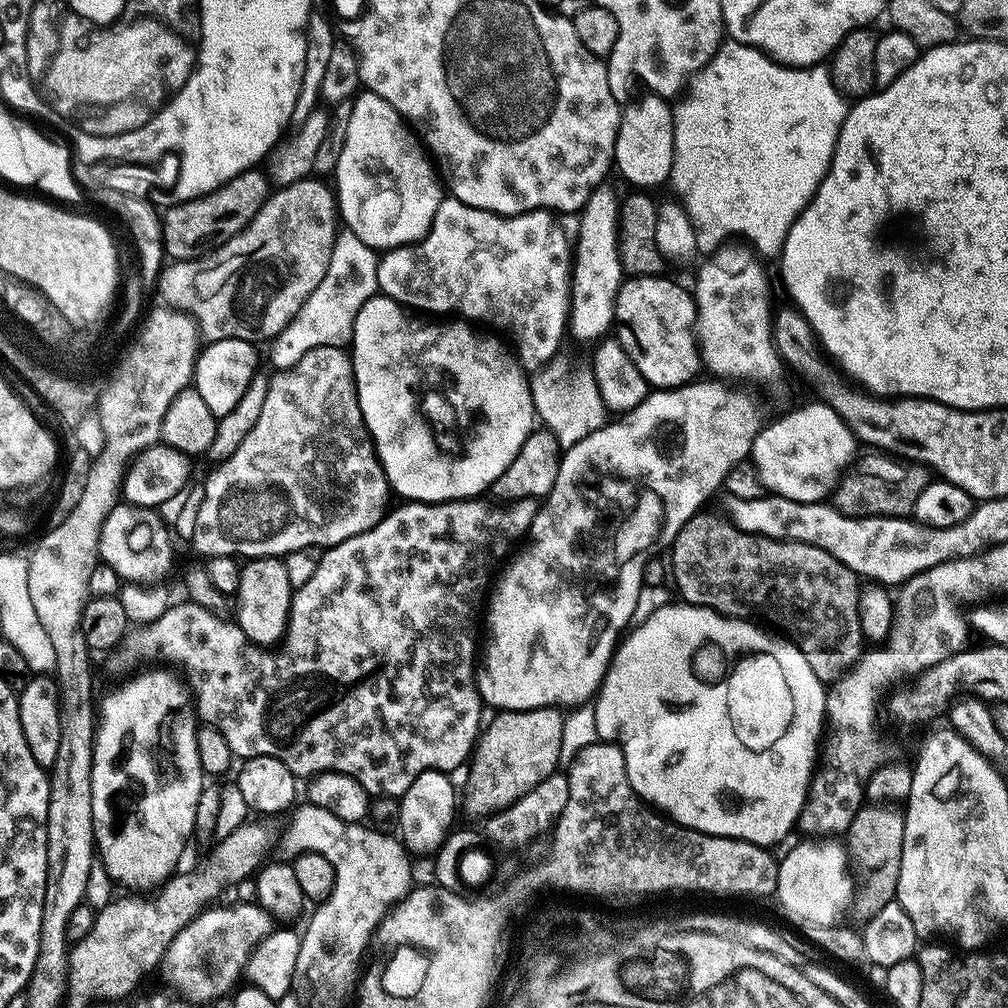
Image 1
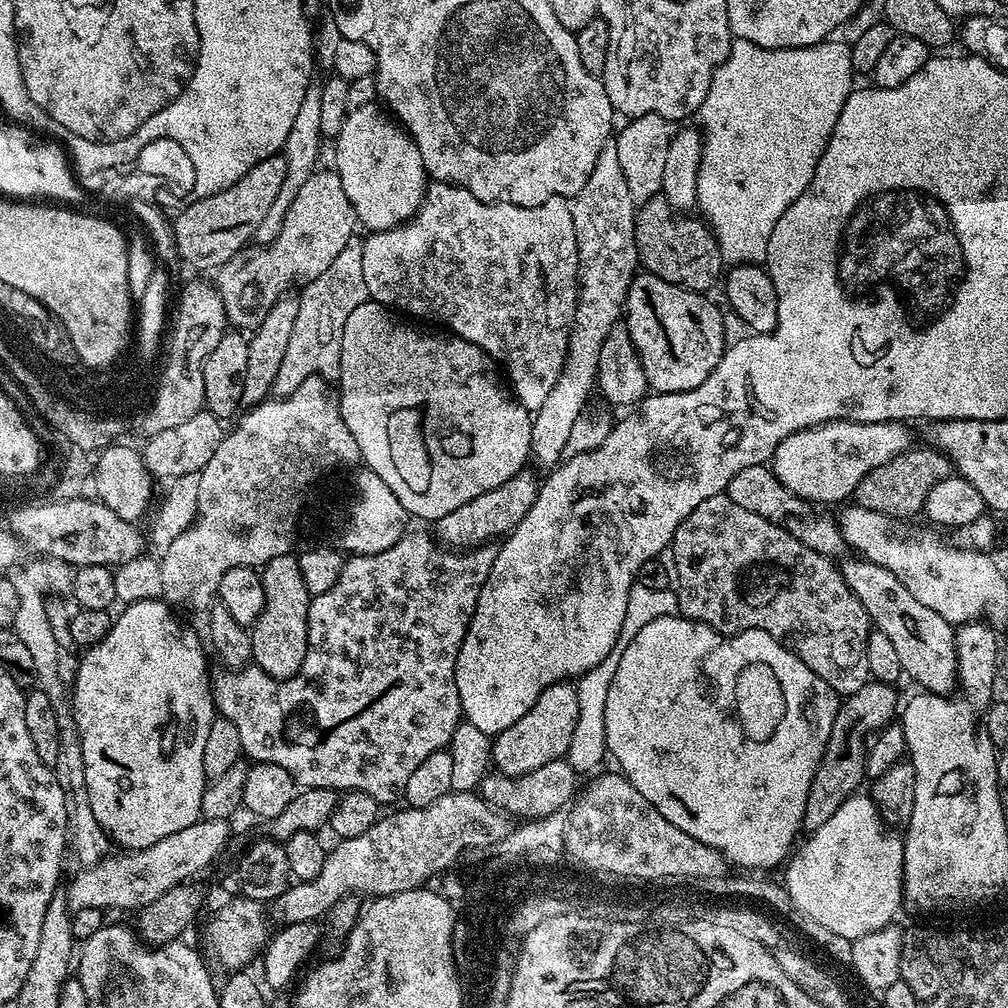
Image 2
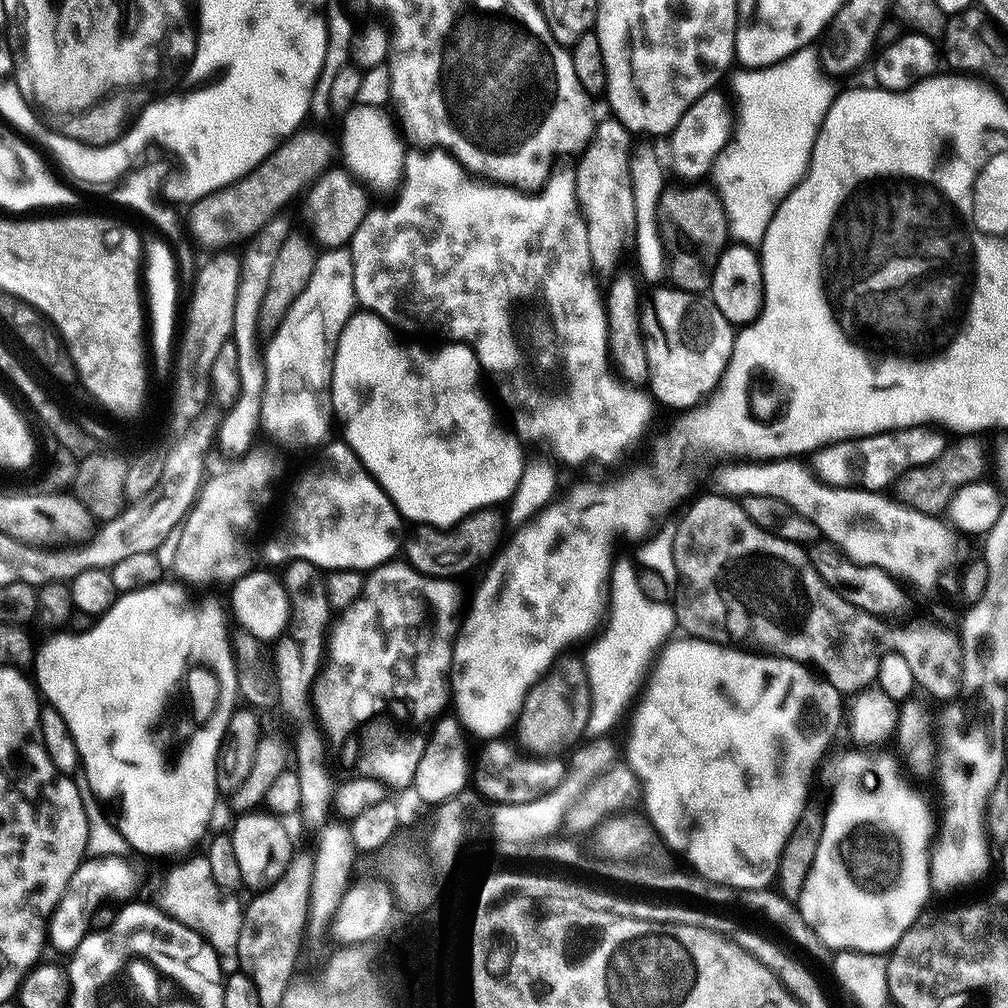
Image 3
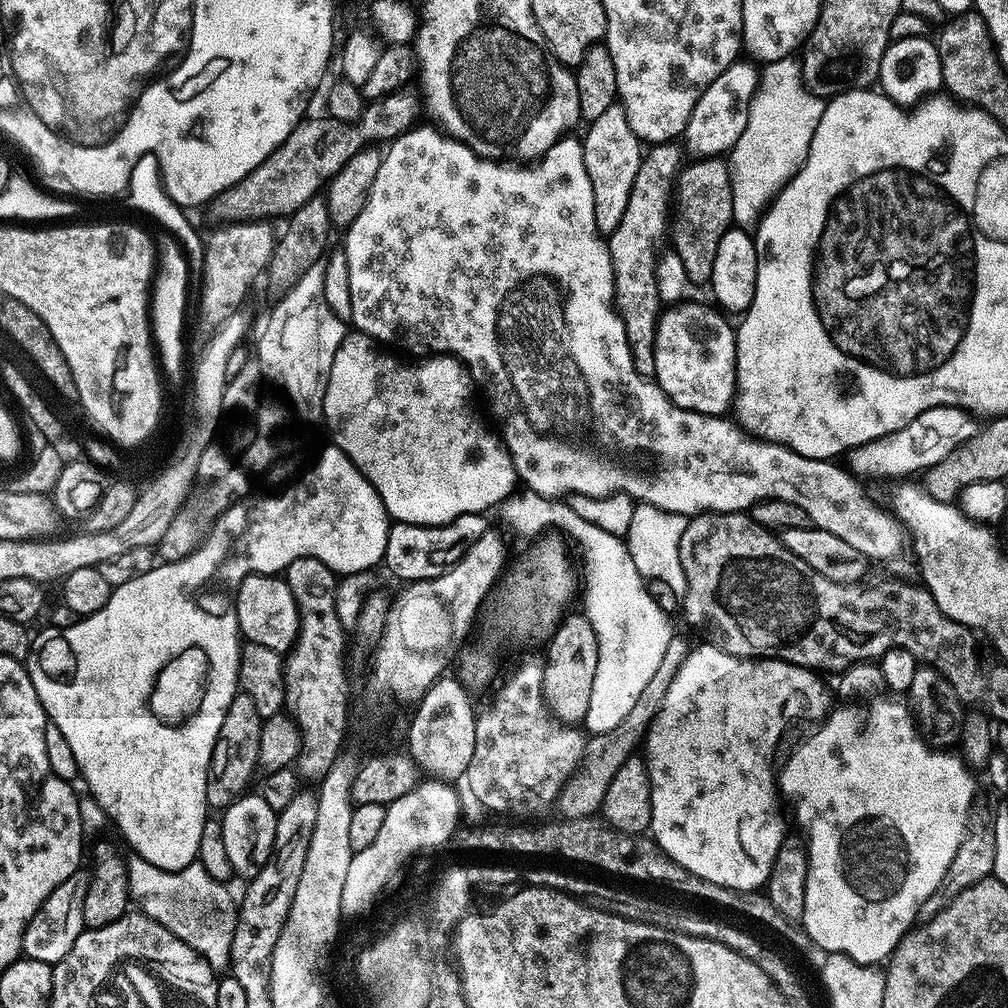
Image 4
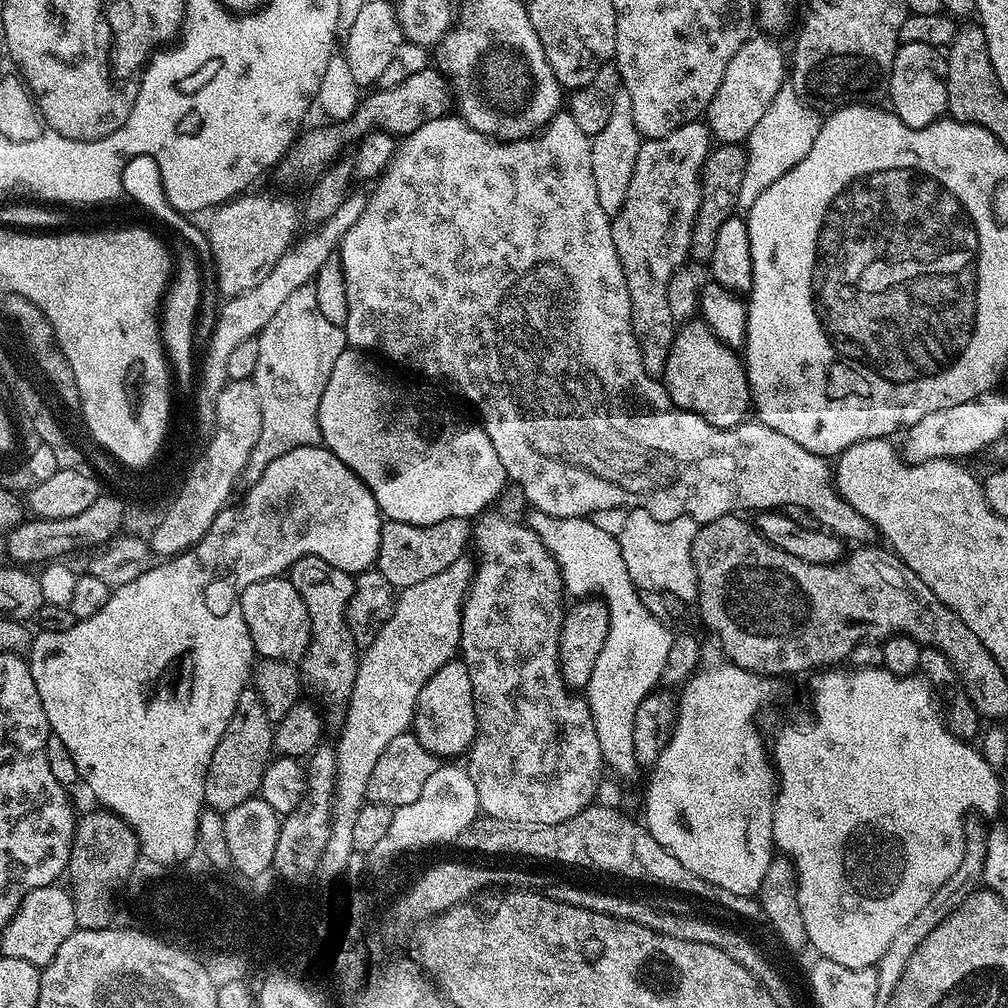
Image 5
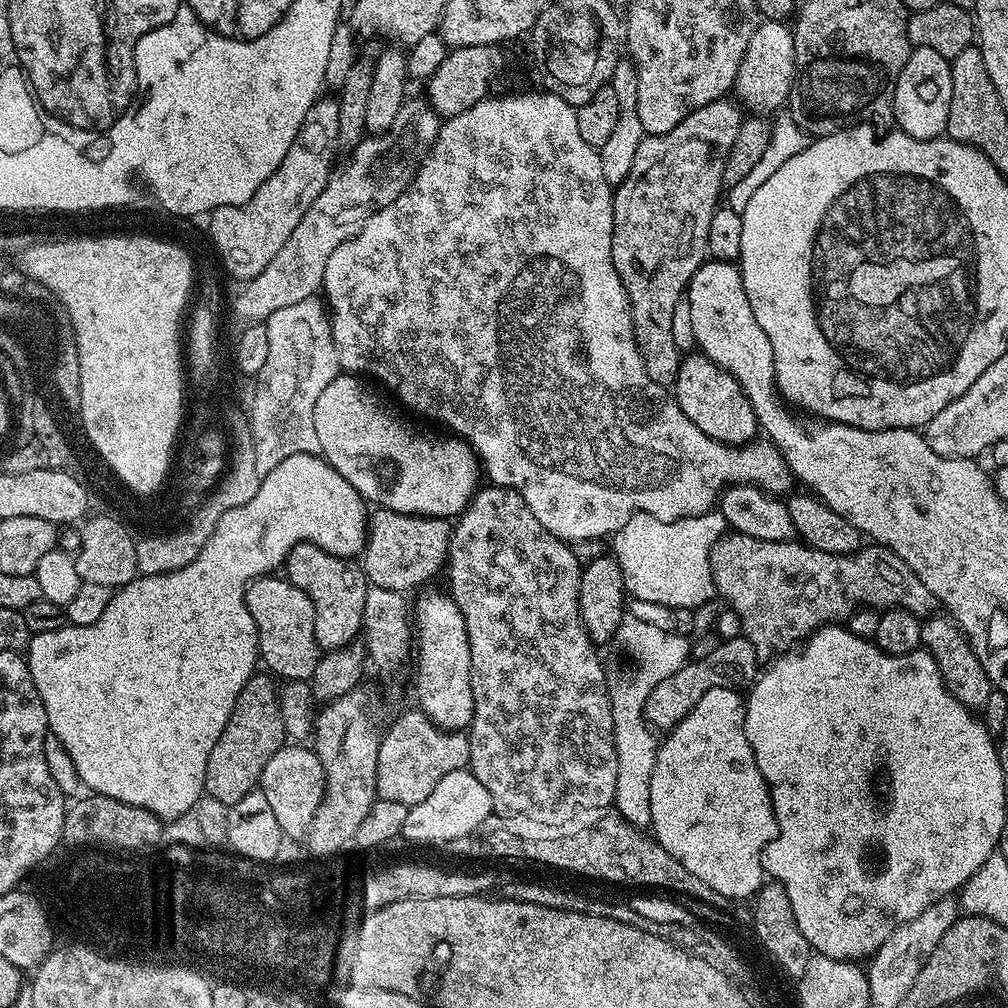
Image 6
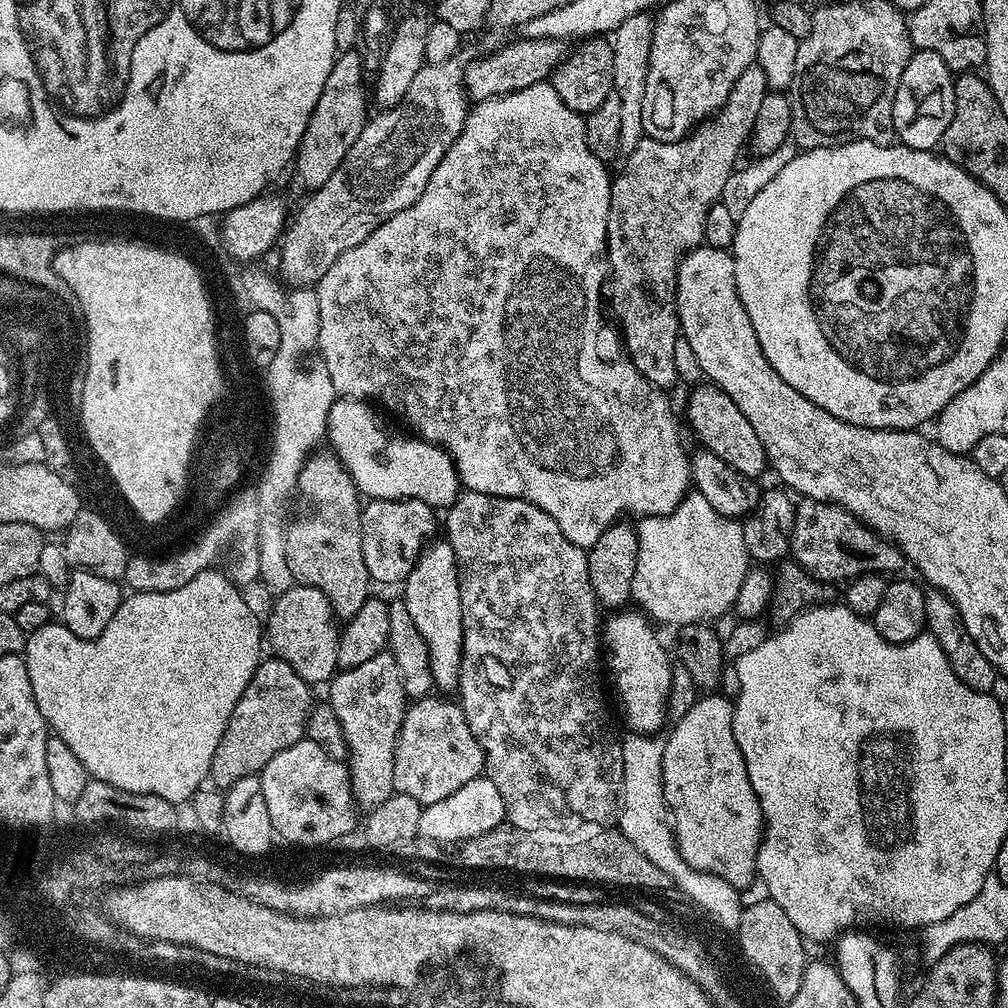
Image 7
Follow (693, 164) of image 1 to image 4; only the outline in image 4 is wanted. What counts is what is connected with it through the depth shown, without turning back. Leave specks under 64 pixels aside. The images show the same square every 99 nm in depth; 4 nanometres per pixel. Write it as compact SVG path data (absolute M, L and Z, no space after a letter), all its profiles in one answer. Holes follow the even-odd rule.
M799 59L773 60L765 63L763 68L748 111L746 130L742 130L730 153L732 218L745 230L759 225L768 205L799 172L808 157L810 142L814 130L818 130L825 106L825 101L805 86Z

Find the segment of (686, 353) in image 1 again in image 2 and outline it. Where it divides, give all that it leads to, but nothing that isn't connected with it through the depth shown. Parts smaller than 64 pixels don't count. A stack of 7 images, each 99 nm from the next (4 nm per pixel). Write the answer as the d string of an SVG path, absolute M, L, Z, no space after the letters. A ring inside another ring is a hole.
M646 271L632 279L622 320L628 326L652 392L694 390L710 378L714 366L724 357L724 316L708 299L707 295L674 286Z

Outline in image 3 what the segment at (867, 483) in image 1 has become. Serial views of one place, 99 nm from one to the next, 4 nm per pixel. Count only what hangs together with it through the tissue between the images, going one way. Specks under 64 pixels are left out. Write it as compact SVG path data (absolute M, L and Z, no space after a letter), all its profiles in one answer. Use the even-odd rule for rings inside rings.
M972 434L965 435L957 444L949 443L942 450L934 462L926 462L922 466L914 466L906 470L894 481L895 499L919 512L925 512L931 516L943 513L948 505L953 493L957 492L962 486L972 484L981 479L984 473L984 452L979 444L977 437Z

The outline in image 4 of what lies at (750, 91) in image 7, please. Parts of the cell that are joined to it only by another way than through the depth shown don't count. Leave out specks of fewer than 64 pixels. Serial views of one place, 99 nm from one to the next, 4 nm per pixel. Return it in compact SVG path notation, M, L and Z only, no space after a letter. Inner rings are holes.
M675 143L653 144L643 153L638 174L634 178L634 186L630 190L630 202L626 202L626 214L622 214L622 222L607 237L608 253L612 259L612 269L614 270L614 290L616 299L614 307L620 313L626 338L630 346L632 361L636 367L636 372L645 378L655 377L656 363L654 362L654 350L656 349L656 321L660 319L662 311L662 301L658 294L656 285L656 262L657 253L655 250L655 240L660 235L665 235L670 224L670 201L674 196L674 181L682 167L680 161L681 149Z

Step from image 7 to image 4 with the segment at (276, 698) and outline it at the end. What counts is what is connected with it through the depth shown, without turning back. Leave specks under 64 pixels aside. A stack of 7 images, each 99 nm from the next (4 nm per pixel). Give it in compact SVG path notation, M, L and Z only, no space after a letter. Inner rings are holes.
M243 694L235 696L226 710L222 730L218 734L216 745L212 751L212 764L208 767L206 798L209 809L223 810L227 808L247 789L244 787L247 786L256 770L258 772L259 738L262 735L262 728L262 717L254 707L252 699Z

